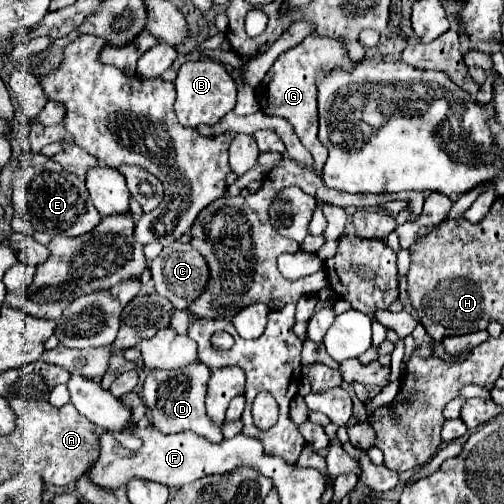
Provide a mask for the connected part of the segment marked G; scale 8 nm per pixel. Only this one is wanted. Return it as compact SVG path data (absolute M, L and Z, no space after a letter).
M306 36L298 46L286 50L284 54L280 54L276 58L276 62L272 64L272 68L268 70L266 78L264 78L264 92L260 98L260 106L262 112L266 114L274 114L280 118L286 118L288 122L292 122L298 138L302 140L302 144L306 146L306 150L310 150L312 158L314 158L314 172L320 174L322 166L328 158L328 150L320 144L318 140L318 86L316 86L316 78L318 74L326 74L332 72L334 68L346 68L350 72L350 68L354 68L354 62L348 56L348 50L344 48L344 44L336 38L320 38L320 36Z

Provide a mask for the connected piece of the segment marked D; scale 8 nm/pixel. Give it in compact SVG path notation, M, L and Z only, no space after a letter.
M190 364L186 368L176 370L152 370L142 386L142 400L150 410L150 422L154 428L158 428L162 434L174 434L174 432L196 432L198 436L210 440L210 442L222 442L222 430L214 426L204 410L204 394L206 394L206 382L208 382L210 370L206 364Z

